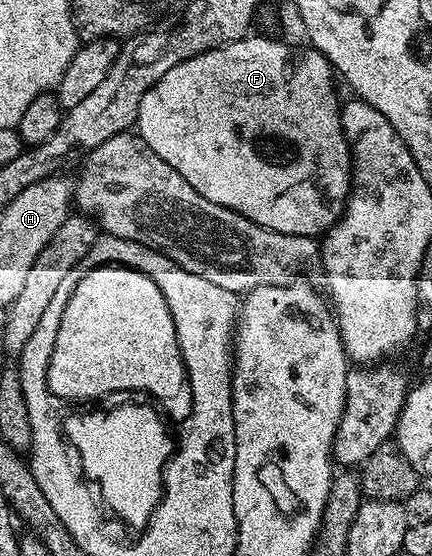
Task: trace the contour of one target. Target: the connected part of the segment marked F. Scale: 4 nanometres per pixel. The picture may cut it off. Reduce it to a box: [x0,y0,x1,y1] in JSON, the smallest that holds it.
[136,37,352,239]

